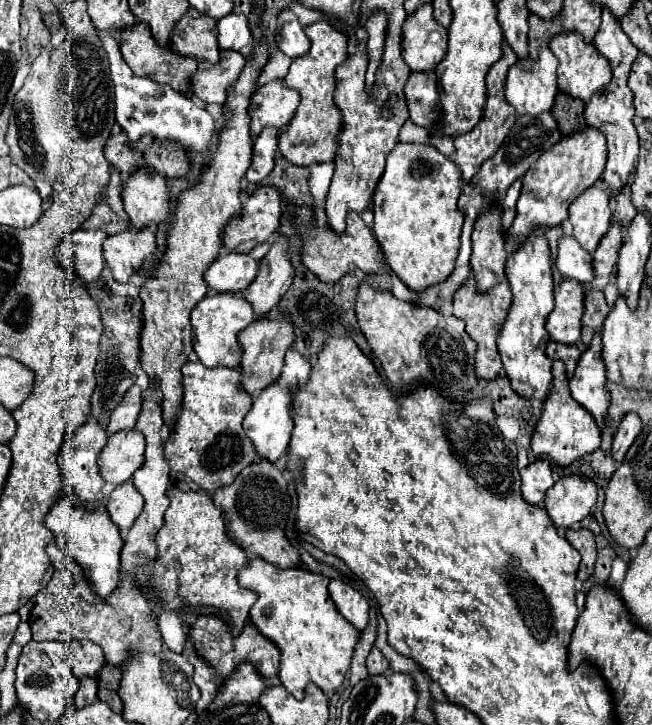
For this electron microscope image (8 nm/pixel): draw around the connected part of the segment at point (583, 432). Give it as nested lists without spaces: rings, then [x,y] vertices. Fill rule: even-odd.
[[[550,341],[546,347],[546,355],[550,359],[554,359],[554,363],[552,363],[554,385],[552,385],[550,397],[544,403],[544,411],[542,411],[542,417],[536,425],[536,431],[532,435],[532,451],[536,457],[548,457],[564,467],[564,465],[570,465],[572,461],[576,461],[576,459],[580,459],[580,457],[584,457],[600,447],[600,427],[596,425],[592,415],[588,415],[588,411],[584,411],[584,407],[580,407],[580,403],[576,403],[570,395],[568,377],[574,375],[576,367],[578,367],[578,361],[582,355],[580,347]],[[556,359],[560,359],[562,363]]]

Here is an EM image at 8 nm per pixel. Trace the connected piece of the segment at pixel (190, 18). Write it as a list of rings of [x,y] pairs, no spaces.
[[[188,9],[184,19],[172,31],[172,51],[178,55],[190,55],[198,61],[218,63],[220,47],[218,47],[218,31],[216,21],[208,19],[208,15],[200,15],[196,9]]]

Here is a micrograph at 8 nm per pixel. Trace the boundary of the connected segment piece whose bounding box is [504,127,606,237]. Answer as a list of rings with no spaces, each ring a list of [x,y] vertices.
[[[588,127],[586,131],[562,137],[562,141],[556,143],[552,151],[540,155],[540,159],[522,177],[522,193],[516,203],[516,219],[504,235],[528,237],[534,229],[558,227],[568,217],[570,203],[602,177],[604,163],[606,143],[600,131]]]

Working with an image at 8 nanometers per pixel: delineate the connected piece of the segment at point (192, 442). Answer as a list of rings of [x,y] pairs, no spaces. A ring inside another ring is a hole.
[[[190,361],[182,367],[182,375],[182,411],[170,439],[164,445],[164,457],[170,465],[170,481],[182,491],[204,489],[212,493],[232,483],[236,475],[250,467],[256,459],[256,449],[242,427],[242,421],[252,407],[252,397],[240,389],[240,369],[208,369],[200,361]]]

